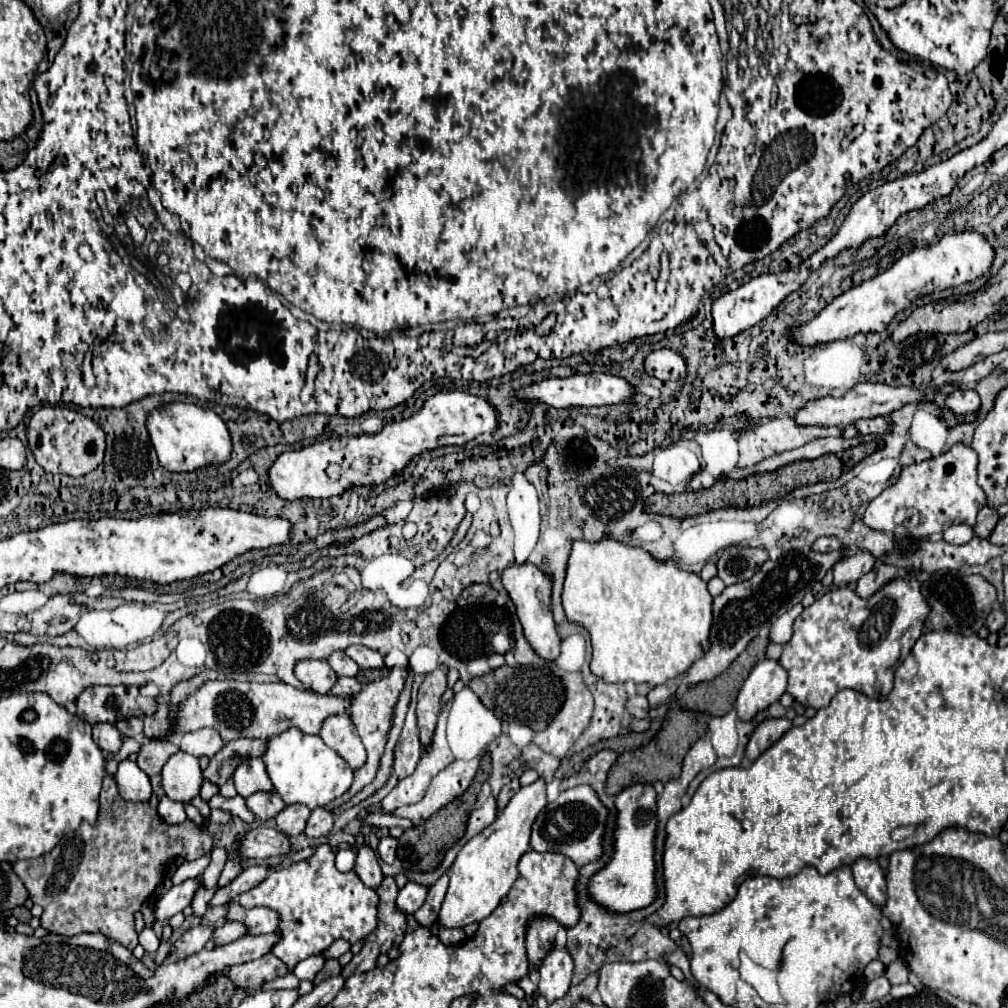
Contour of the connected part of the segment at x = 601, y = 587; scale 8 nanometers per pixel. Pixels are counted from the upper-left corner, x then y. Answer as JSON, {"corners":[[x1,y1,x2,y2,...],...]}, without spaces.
{"corners":[[610,535,600,541,574,541,566,565,566,579,562,589,562,607,566,619,584,627,592,641,590,671,606,681,634,681,652,687,684,673,708,649,708,635,712,623,712,595,706,583,696,575,682,571,672,559,654,559,642,547,626,545]]}

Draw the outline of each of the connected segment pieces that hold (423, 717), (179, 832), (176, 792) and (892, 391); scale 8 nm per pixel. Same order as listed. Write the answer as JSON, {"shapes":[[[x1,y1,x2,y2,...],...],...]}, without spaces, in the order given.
{"shapes":[[[436,669,428,673,418,689,418,729,420,729,420,743,422,747,430,745,430,737,434,735,436,717,440,713,440,699,446,691,446,673,442,669]],[[104,777,104,789,100,793,100,813,96,825,80,825,78,831,66,833,60,843,40,859,14,861,12,869,22,879,32,903,44,909,40,925,52,933,60,935,80,935,80,933,102,933,112,941,134,951,138,945,138,933,134,927,134,913,140,909,142,901,152,895,158,883,162,883,168,865,178,857,184,861,194,861,212,851,212,835,206,825,196,825,186,819,184,823,170,825,160,819,158,811,150,807,148,801,124,801,118,795,114,777]],[[178,751,172,755,162,769,162,787,174,801,188,803,198,795,202,785,202,769,194,755]],[[860,383,852,387,844,397,820,397,808,401,802,409,796,411,794,421,798,427,838,427,838,425,850,425,858,419,868,417,880,417,888,415,894,409,900,409,906,403,918,403,918,401,932,401,934,391,920,391,914,387,888,387,888,385,874,385,874,383]]]}

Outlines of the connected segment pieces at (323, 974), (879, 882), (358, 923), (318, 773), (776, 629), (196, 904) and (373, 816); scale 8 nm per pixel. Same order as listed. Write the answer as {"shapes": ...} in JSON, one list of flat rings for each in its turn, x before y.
{"shapes":[[[328,959,328,961,326,961,324,969,316,975,314,985,318,985,320,981,324,981,324,979,328,979,328,977,332,977,332,975,338,975,338,961,336,961,336,959]],[[860,857,852,863,852,871,854,871,854,881,856,881,858,889,870,901,874,901,874,905,878,905,878,907,884,905,884,901,886,901,886,879,884,879,884,871,876,863,876,859]],[[326,843,318,845,310,859,284,865,278,871,268,873,262,883,242,893,238,903,242,907,264,905,280,913,282,941,272,949,272,953,288,967,290,973,302,959,324,953,336,939,356,943,376,929,376,891,366,887,356,873,340,873,334,867,334,851]],[[290,727,274,737,268,737,262,761,266,765,274,791,286,805,302,803,310,809,324,807,332,799,344,795,352,785,352,769,348,763,334,749,330,749,320,739,320,735,302,733,298,727]],[[794,605,792,609,788,609,782,617,778,617,776,621,774,621,774,625,772,625,772,631,770,631,770,637,772,637,772,641,774,643,786,643,786,641,790,641,790,637,792,637,792,625,794,625,794,621,796,621,796,617,802,613,802,605]],[[200,877,200,885,198,885,198,889,196,889,196,893,194,893,194,899,192,899,192,909,194,909,194,913,196,915,204,915,204,911,206,911,206,907,208,907,208,901,210,901,210,897,214,895,214,891,216,889,206,889,204,887,204,881,202,881,202,877]],[[370,813,370,815,366,815,366,821,374,827,402,827,402,829,408,829,408,827,414,825,412,821,394,817,390,813]]]}

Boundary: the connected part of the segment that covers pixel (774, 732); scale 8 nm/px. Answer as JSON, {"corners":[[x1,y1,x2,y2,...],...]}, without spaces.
{"corners":[[782,717,782,719,764,719,754,733,750,735,750,741,746,745,744,755,754,761,762,751,766,751,770,745,774,745,774,741,778,741,788,729,792,727,792,721]]}

